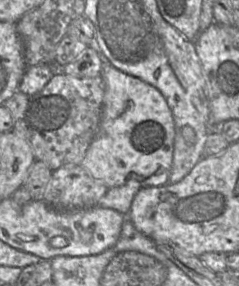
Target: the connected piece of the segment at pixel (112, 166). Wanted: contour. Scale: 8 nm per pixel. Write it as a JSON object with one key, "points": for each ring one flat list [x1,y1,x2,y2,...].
{"points":[[103,60,101,75,105,86,102,117,97,133,82,161,82,167,108,188,122,186,131,179,138,181,142,187,168,184,173,161,175,124,166,99,154,86,120,71,106,60]]}

